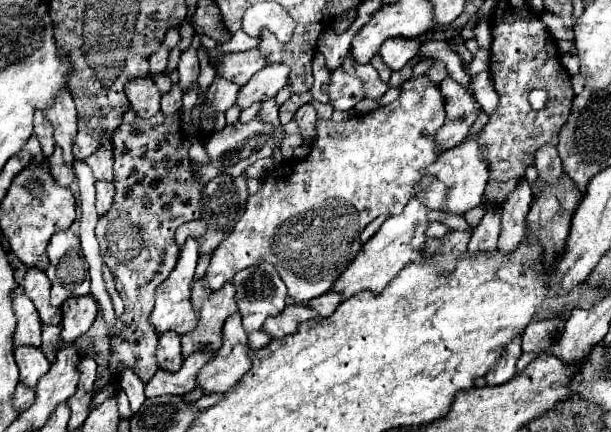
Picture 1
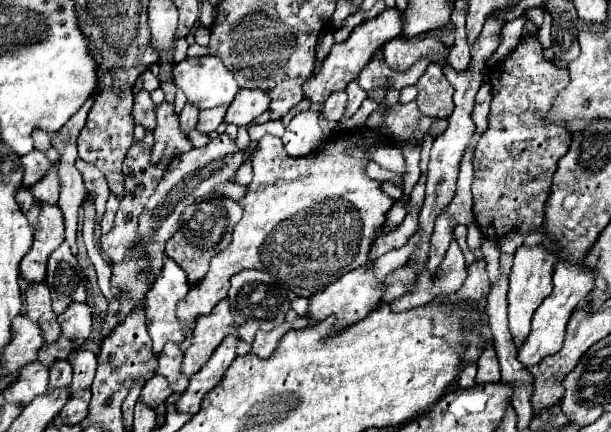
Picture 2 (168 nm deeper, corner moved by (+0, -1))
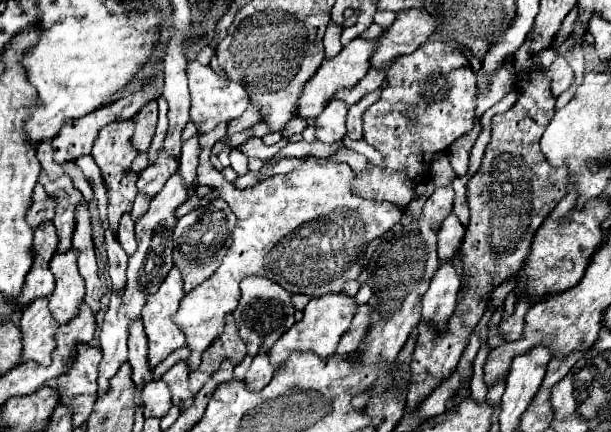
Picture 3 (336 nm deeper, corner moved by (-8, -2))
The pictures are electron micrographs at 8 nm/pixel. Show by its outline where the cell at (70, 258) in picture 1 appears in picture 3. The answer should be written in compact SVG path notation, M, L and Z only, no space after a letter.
M75 247L55 253L49 267L55 275L55 291L49 295L49 309L55 321L65 325L79 313L79 305L85 295L85 283L77 271Z

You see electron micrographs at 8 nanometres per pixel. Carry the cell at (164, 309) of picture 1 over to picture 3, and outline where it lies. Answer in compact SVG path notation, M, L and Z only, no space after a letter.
M173 267L167 275L167 279L161 283L159 291L149 295L147 297L147 303L141 311L141 321L145 325L145 333L147 333L147 339L149 339L149 365L151 367L157 367L163 359L167 359L175 349L183 347L185 345L185 333L181 331L181 327L175 325L173 321L173 315L177 313L179 309L179 301L183 299L185 291L183 291L183 279L179 275L179 269Z

